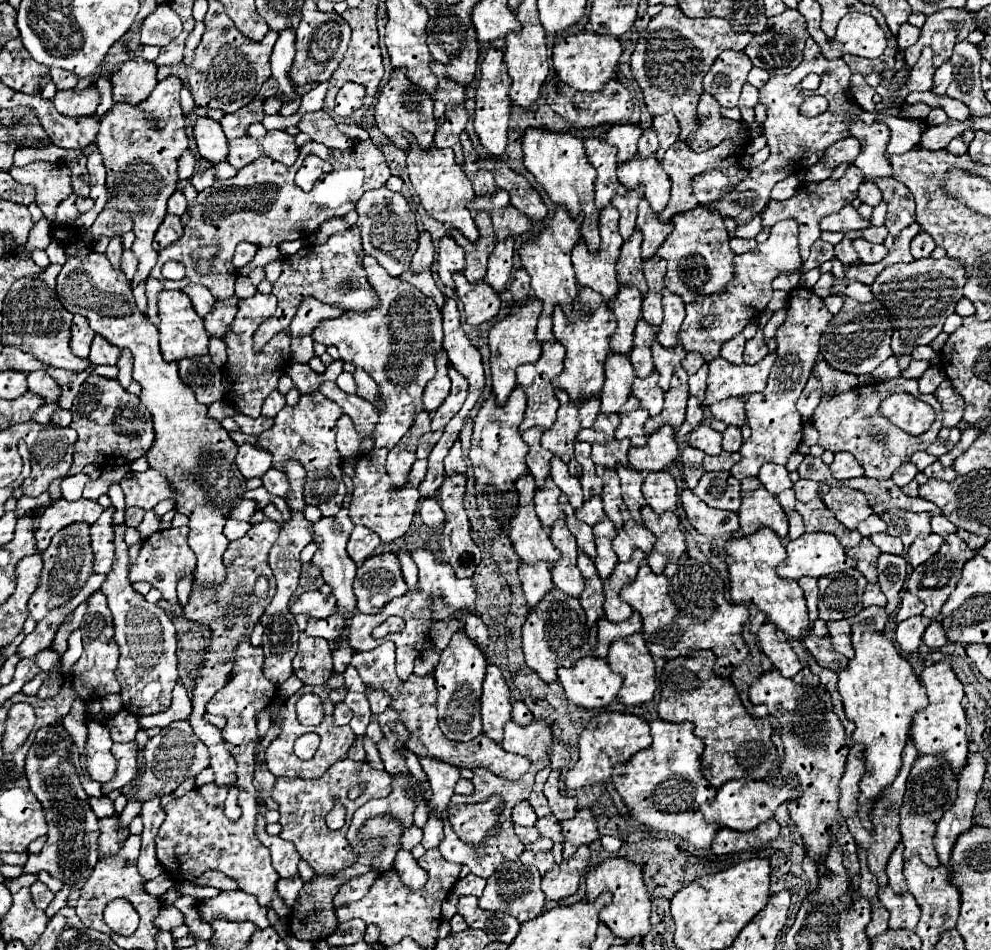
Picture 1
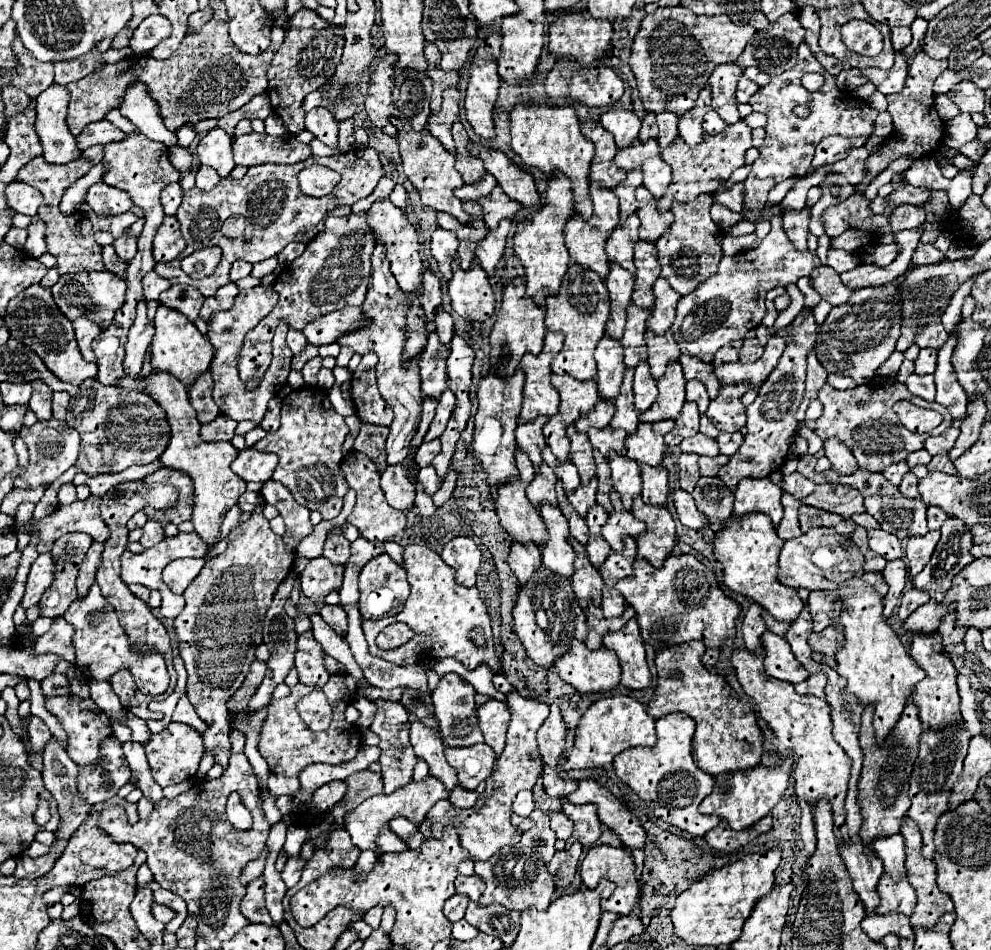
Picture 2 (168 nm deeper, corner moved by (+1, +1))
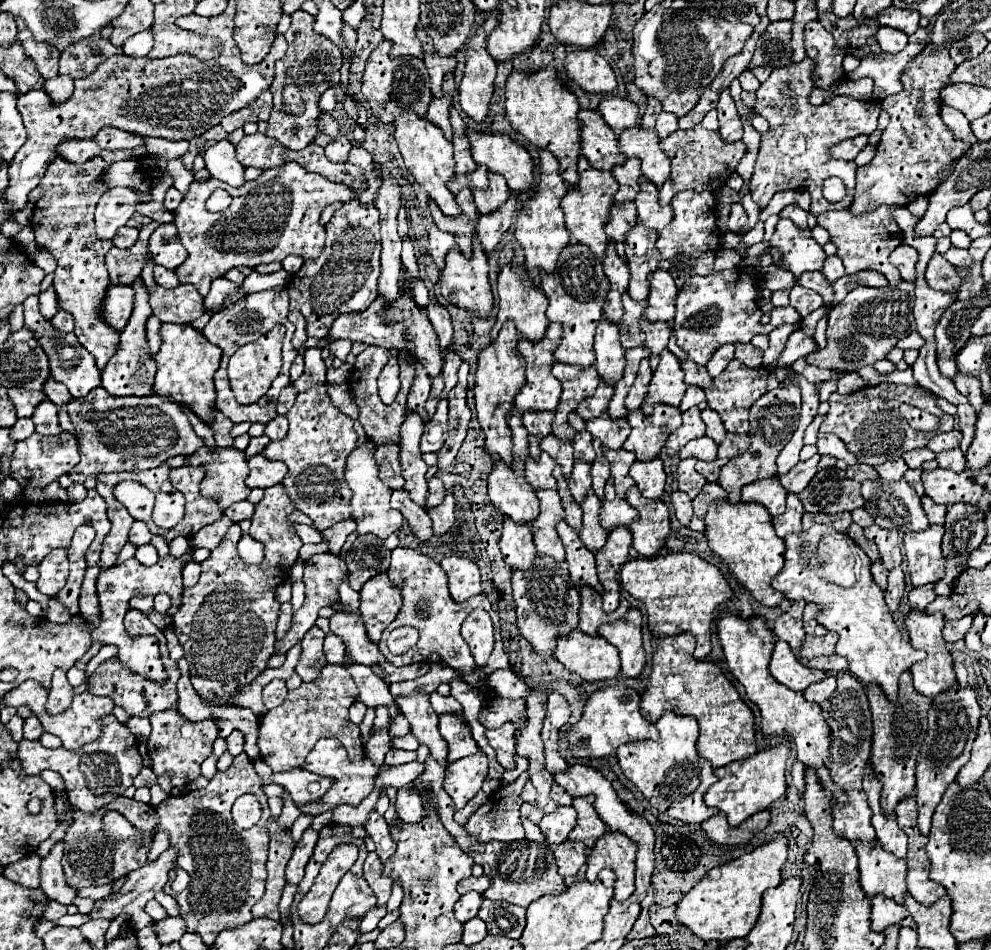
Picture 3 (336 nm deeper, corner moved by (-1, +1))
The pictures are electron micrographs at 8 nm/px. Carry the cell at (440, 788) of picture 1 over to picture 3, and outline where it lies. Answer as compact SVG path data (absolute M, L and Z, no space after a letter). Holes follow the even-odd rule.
M410 694L398 696L396 704L400 712L410 722L410 732L418 738L420 744L428 746L430 756L436 758L442 766L448 766L448 744L438 732L438 714L434 712L428 694Z

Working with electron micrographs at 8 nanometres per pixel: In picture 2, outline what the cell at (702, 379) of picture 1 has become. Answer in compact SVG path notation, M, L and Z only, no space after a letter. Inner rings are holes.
M690 380L690 382L686 384L686 400L688 400L688 402L696 402L698 408L700 408L700 414L706 412L708 402L710 402L704 384L698 382L698 380Z

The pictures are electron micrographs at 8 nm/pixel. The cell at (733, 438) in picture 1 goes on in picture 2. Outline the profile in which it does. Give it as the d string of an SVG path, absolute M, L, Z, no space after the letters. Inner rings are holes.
M720 432L720 436L716 438L716 442L718 442L718 448L720 448L720 454L732 456L732 454L736 454L738 448L742 446L744 436L742 436L740 432L732 432L732 434L728 434L728 432Z

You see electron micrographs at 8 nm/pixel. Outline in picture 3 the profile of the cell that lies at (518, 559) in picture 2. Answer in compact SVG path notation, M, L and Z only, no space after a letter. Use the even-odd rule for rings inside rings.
M506 518L500 538L500 550L504 554L504 562L512 570L528 570L528 566L532 566L536 558L532 530L526 524L516 524Z

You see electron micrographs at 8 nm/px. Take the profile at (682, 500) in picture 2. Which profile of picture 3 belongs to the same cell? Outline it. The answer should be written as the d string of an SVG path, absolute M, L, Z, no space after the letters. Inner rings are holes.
M674 490L672 492L672 504L674 504L674 514L676 514L678 522L682 526L688 526L688 522L694 516L694 512L692 512L692 500L688 498L688 494L684 494L680 490Z

